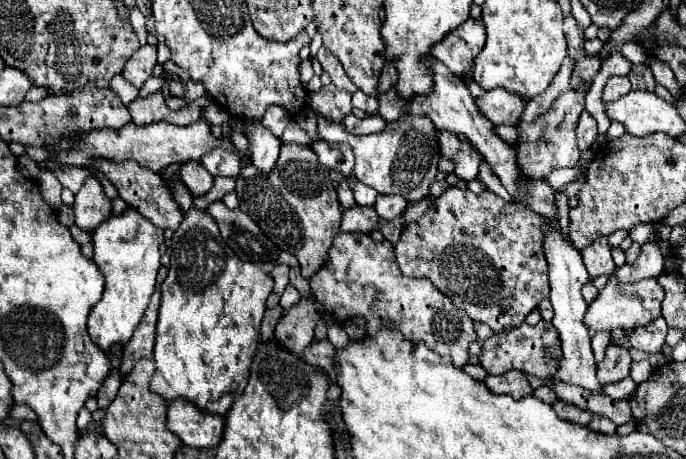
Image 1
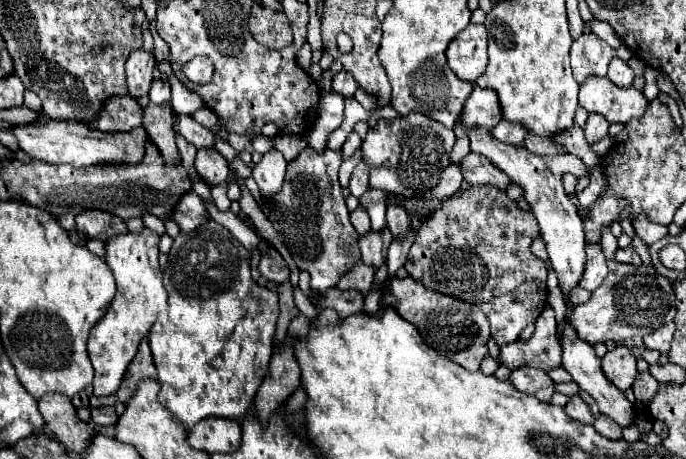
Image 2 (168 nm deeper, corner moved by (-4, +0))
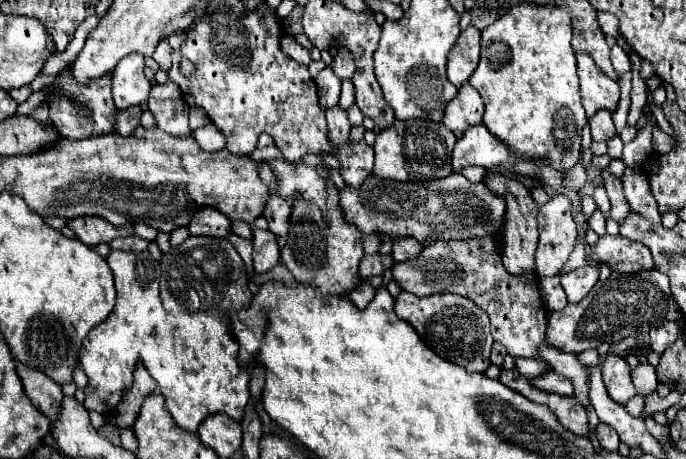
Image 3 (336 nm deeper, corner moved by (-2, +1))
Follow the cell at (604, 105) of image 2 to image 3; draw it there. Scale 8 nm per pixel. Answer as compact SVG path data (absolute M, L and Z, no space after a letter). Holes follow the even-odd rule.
M577 54L577 74L581 84L581 100L585 114L591 118L597 110L609 110L611 114L619 104L619 84L603 74L589 54Z

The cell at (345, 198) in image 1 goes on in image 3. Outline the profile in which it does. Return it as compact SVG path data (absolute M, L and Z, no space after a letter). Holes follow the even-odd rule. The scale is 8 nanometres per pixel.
M363 235L362 245L363 251L366 255L372 255L380 249L383 243L373 235Z

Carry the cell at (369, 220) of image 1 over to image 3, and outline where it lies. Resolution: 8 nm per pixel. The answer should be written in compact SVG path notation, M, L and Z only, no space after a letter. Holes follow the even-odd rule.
M373 254L373 256L363 256L359 262L359 274L363 278L367 276L381 276L383 270L393 266L393 258L389 254Z

